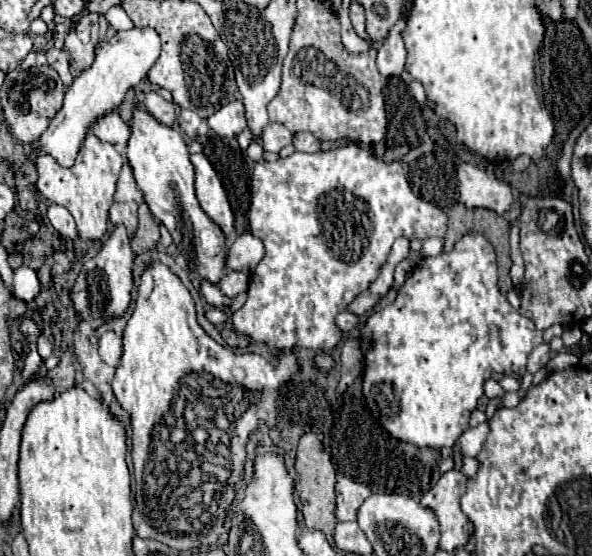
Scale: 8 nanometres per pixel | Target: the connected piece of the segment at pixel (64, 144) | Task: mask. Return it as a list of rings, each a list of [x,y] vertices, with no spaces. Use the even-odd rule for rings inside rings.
[[[133,28],[127,32],[117,32],[109,42],[105,42],[95,52],[95,60],[85,70],[77,72],[77,78],[69,86],[65,94],[63,108],[55,114],[49,128],[43,132],[43,136],[31,144],[31,152],[27,156],[45,156],[51,154],[55,162],[63,168],[71,168],[75,164],[75,158],[79,154],[79,148],[95,124],[95,120],[107,116],[119,104],[125,100],[127,90],[137,86],[149,72],[149,68],[157,62],[161,52],[159,34],[151,28]]]

